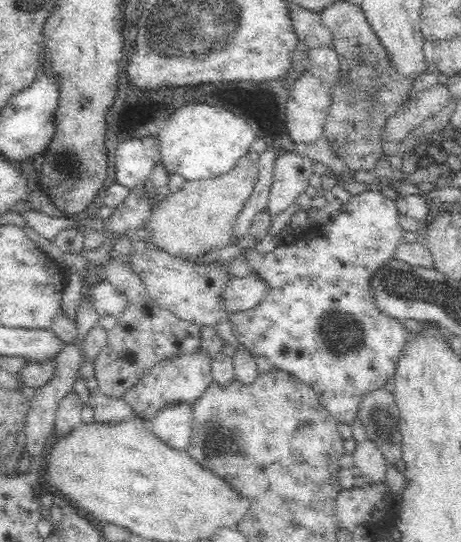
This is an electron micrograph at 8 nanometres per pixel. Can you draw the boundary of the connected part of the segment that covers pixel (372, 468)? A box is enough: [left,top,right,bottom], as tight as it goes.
[353,437,387,482]

